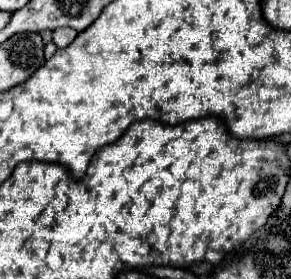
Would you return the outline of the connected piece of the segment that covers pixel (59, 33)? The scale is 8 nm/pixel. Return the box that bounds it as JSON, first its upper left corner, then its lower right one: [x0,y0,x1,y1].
[52,27,76,49]

